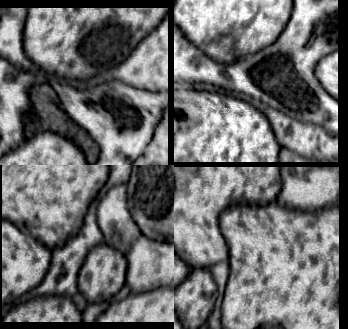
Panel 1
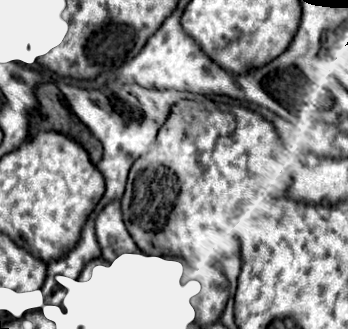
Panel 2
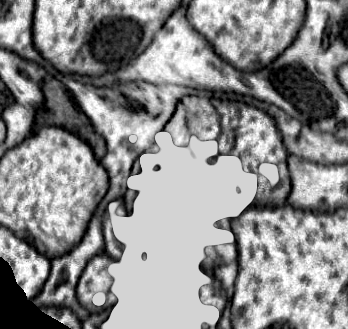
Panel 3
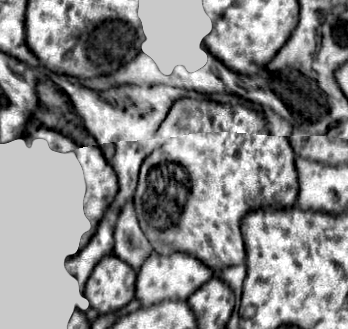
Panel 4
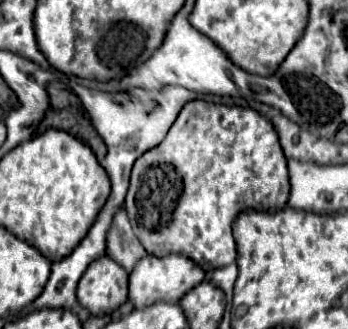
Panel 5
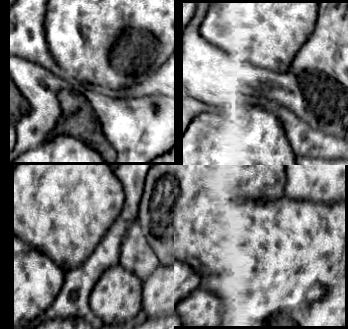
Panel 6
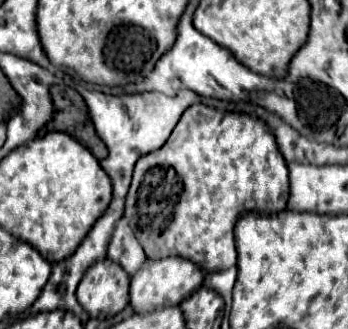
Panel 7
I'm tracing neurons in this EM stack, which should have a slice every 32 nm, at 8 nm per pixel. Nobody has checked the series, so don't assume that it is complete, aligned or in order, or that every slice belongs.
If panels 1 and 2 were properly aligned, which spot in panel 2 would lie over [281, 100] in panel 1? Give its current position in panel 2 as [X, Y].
[291, 110]

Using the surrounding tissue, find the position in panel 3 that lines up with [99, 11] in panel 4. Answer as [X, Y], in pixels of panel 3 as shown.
[107, 11]

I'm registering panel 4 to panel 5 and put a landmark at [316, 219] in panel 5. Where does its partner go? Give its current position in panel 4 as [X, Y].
[324, 219]

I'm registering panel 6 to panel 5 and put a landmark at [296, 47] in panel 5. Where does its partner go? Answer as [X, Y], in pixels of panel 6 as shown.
[305, 42]

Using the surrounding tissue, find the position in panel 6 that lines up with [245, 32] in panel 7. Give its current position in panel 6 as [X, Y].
[252, 27]

